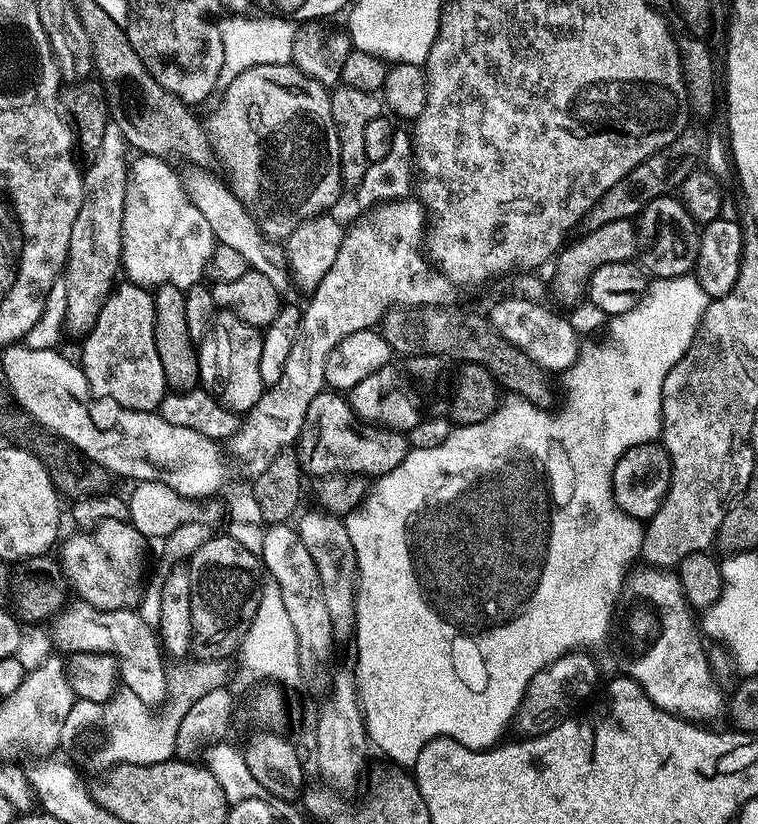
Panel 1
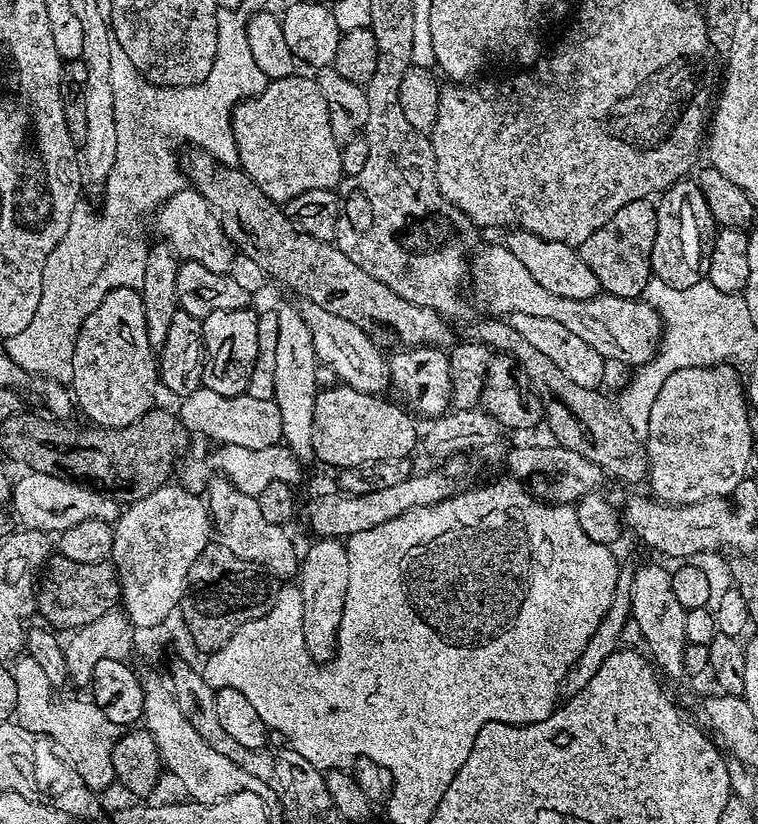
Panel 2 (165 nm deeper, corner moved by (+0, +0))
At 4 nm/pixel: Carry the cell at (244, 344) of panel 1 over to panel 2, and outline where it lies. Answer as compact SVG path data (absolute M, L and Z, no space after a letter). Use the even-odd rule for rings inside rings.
M218 310L204 321L204 378L203 387L223 396L242 396L247 393L250 374L258 358L257 313L242 310Z

